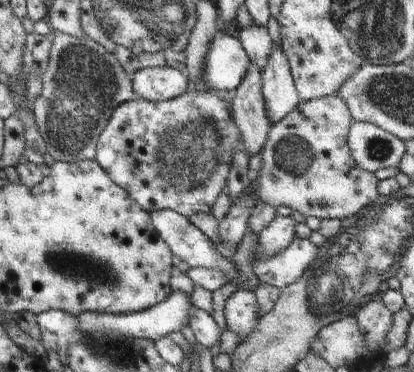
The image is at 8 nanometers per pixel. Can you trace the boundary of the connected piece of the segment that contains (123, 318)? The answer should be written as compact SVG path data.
M174 290L166 299L157 303L154 307L134 313L82 312L76 316L79 319L79 330L82 334L114 332L126 337L146 338L154 342L170 335L172 332L181 332L184 327L189 328L191 310L195 307L189 295L182 290Z

